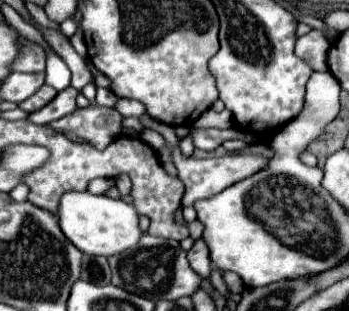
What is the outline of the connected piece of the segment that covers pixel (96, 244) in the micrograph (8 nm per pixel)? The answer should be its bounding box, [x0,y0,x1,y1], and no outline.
[58,191,142,257]

